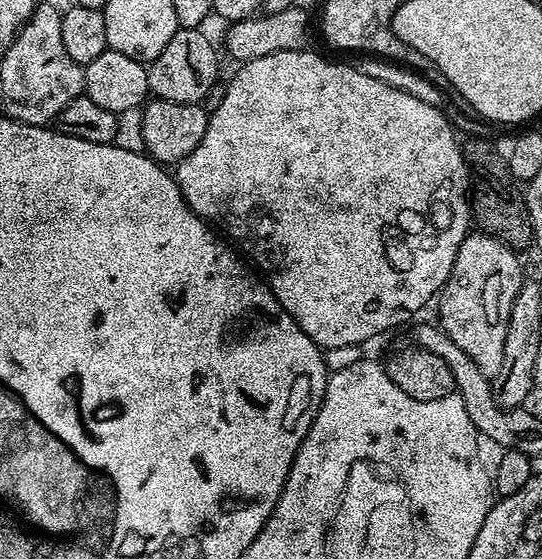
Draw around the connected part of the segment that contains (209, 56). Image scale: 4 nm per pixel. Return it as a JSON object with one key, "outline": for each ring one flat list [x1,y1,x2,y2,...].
{"outline":[[187,27,177,30,175,37,167,41,167,49,163,49,147,67,150,96,172,103,200,103,207,89,219,81,217,51,203,32,196,27]]}

